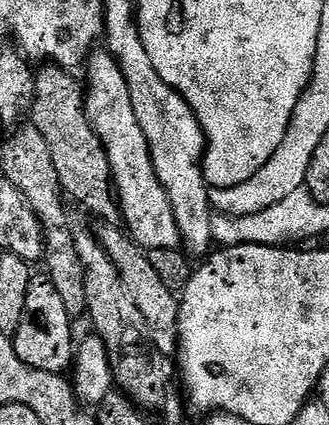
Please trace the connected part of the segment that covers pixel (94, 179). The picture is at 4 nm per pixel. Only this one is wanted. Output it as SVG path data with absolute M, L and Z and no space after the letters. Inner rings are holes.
M41 65L34 78L35 90L30 103L30 122L48 144L63 193L94 215L102 217L103 221L114 222L119 219L120 213L111 184L107 152L86 116L85 87L75 78L77 77L73 73L60 69L59 66Z

